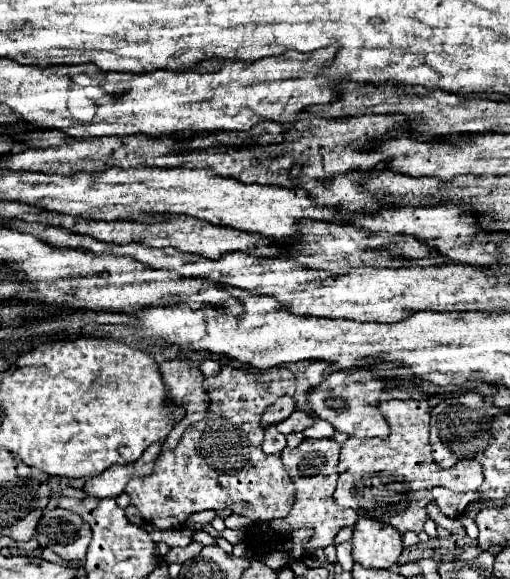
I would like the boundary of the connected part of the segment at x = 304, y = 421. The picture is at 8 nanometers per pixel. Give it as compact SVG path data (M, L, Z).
M295 410L287 420L279 422L277 428L281 434L293 434L293 432L303 432L305 428L309 428L313 424L313 416L303 412L303 410Z

